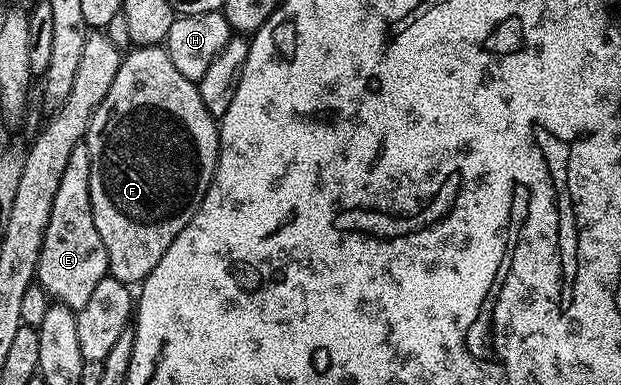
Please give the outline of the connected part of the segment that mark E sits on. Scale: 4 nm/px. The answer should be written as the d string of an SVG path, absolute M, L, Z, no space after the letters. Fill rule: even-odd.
M85 143L73 149L61 179L61 187L57 187L57 197L53 199L53 211L43 231L43 245L35 271L37 284L48 298L72 311L85 307L97 283L108 276L105 243L101 243L101 235L97 235L97 223L93 223L89 195L89 151Z

